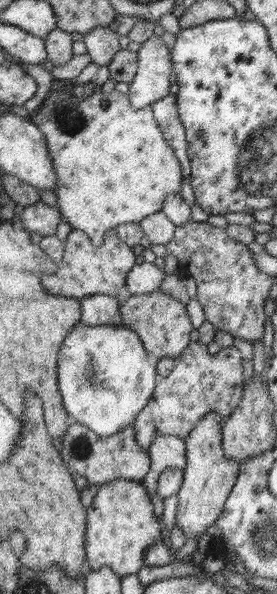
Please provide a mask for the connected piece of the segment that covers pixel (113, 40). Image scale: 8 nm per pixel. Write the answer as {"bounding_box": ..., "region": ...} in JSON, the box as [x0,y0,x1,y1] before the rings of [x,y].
{"bounding_box":[83,27,121,67],"region":[[[97,27],[97,29],[89,31],[85,34],[83,42],[91,56],[92,63],[95,63],[97,67],[111,65],[111,59],[115,57],[117,50],[121,49],[119,36],[109,28]]]}

